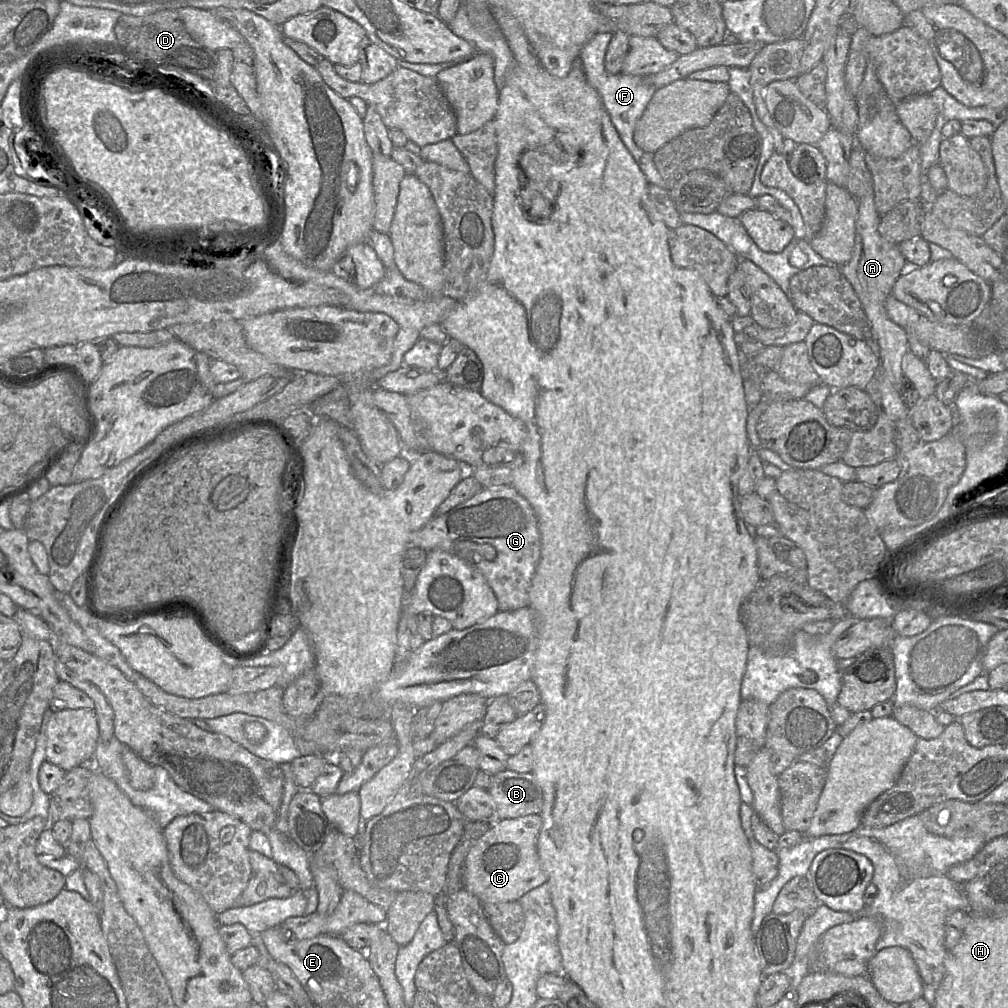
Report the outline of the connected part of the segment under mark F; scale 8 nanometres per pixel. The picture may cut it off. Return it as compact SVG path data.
M603 32L595 34L583 47L580 54L580 63L588 83L600 96L601 102L607 111L610 120L617 131L621 141L638 164L645 175L648 184L665 189L665 183L661 178L655 163L654 155L640 149L633 141L634 128L643 114L653 94L658 88L649 82L647 77L634 76L625 73L609 74L605 69L605 55L613 33Z

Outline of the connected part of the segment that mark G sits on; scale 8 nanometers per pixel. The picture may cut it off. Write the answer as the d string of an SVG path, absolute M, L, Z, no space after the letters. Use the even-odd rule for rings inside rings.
M510 485L483 488L447 513L434 516L420 530L410 535L409 546L416 546L425 551L442 550L471 564L486 579L492 589L498 602L499 611L515 611L529 606L529 588L540 559L540 532L534 509ZM483 543L489 544L495 549L496 554L492 560L484 559L483 555L475 551L477 548L482 548Z

